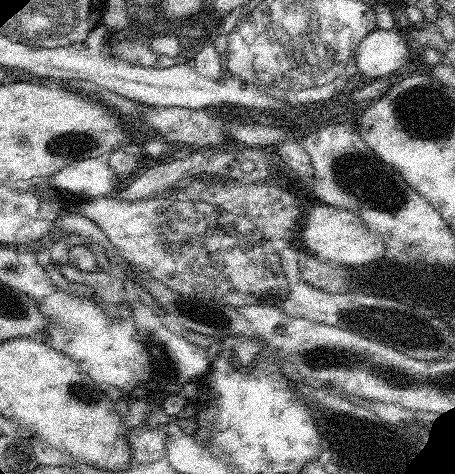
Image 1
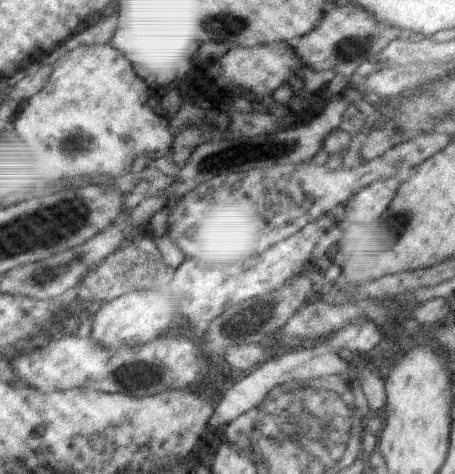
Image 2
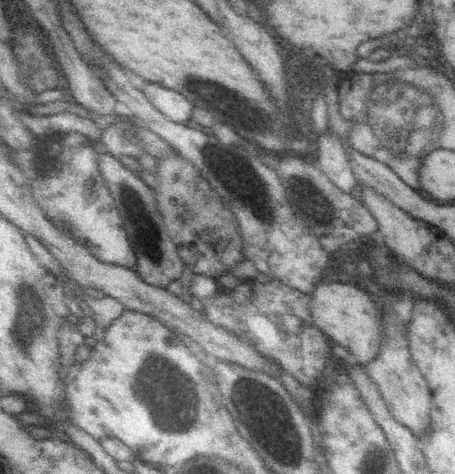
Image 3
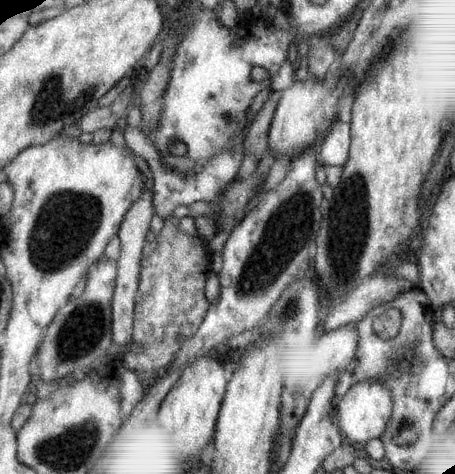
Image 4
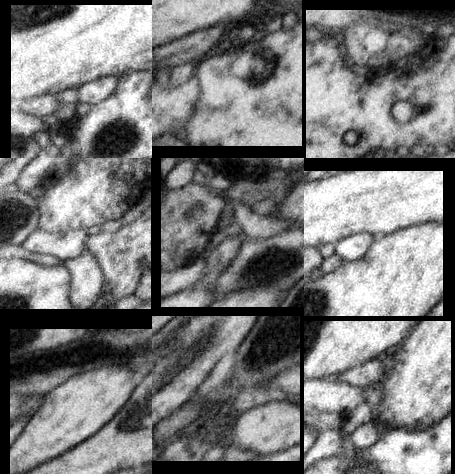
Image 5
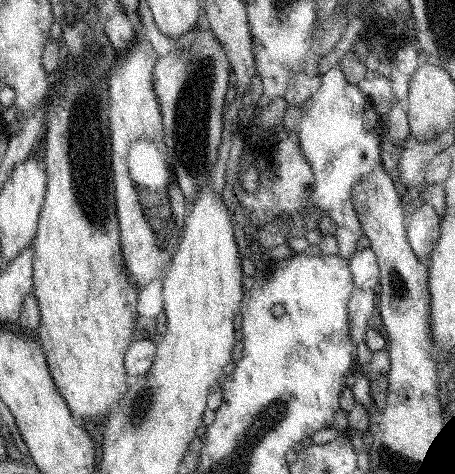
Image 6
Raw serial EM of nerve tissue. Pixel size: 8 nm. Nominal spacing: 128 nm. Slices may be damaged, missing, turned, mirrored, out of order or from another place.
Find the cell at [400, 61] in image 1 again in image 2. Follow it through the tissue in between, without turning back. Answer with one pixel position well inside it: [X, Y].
[233, 472]

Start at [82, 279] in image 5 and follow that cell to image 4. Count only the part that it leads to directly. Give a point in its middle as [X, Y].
[135, 226]

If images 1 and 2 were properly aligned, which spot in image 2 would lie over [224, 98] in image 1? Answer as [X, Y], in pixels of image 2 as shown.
[319, 342]

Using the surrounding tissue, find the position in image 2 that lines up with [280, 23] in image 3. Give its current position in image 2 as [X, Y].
[424, 337]

